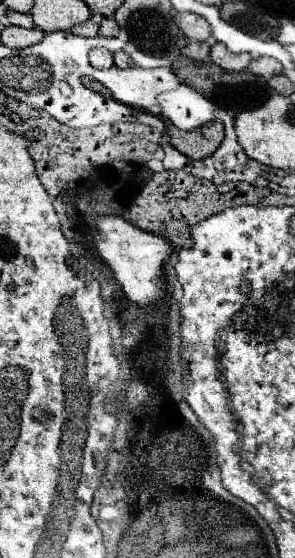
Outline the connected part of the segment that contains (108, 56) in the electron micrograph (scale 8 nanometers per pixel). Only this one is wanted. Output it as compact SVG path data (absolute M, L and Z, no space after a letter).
M92 49L92 51L90 51L90 65L92 65L94 69L112 67L112 65L114 65L112 53L110 53L108 49Z

